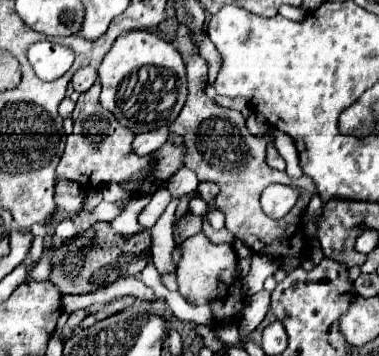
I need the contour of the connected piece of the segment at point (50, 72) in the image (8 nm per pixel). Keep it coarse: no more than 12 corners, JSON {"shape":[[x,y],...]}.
{"shape":[[48,40],[26,56],[40,80],[64,76],[74,62],[70,48]]}

